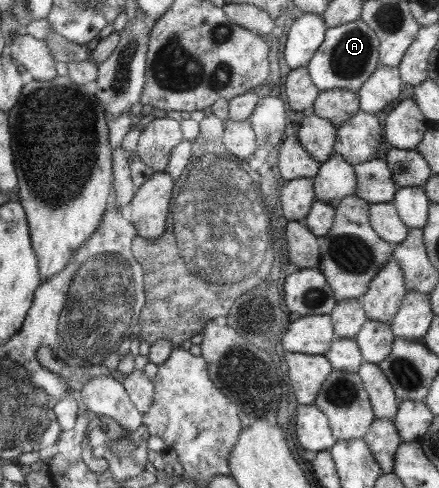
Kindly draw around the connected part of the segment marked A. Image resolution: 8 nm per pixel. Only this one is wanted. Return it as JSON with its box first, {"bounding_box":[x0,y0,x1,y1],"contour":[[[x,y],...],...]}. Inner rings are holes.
{"bounding_box":[306,19,381,93],"contour":[[[362,19],[328,28],[326,40],[306,67],[310,72],[312,82],[321,92],[338,88],[357,93],[380,68],[379,46],[381,44],[379,35]]]}

